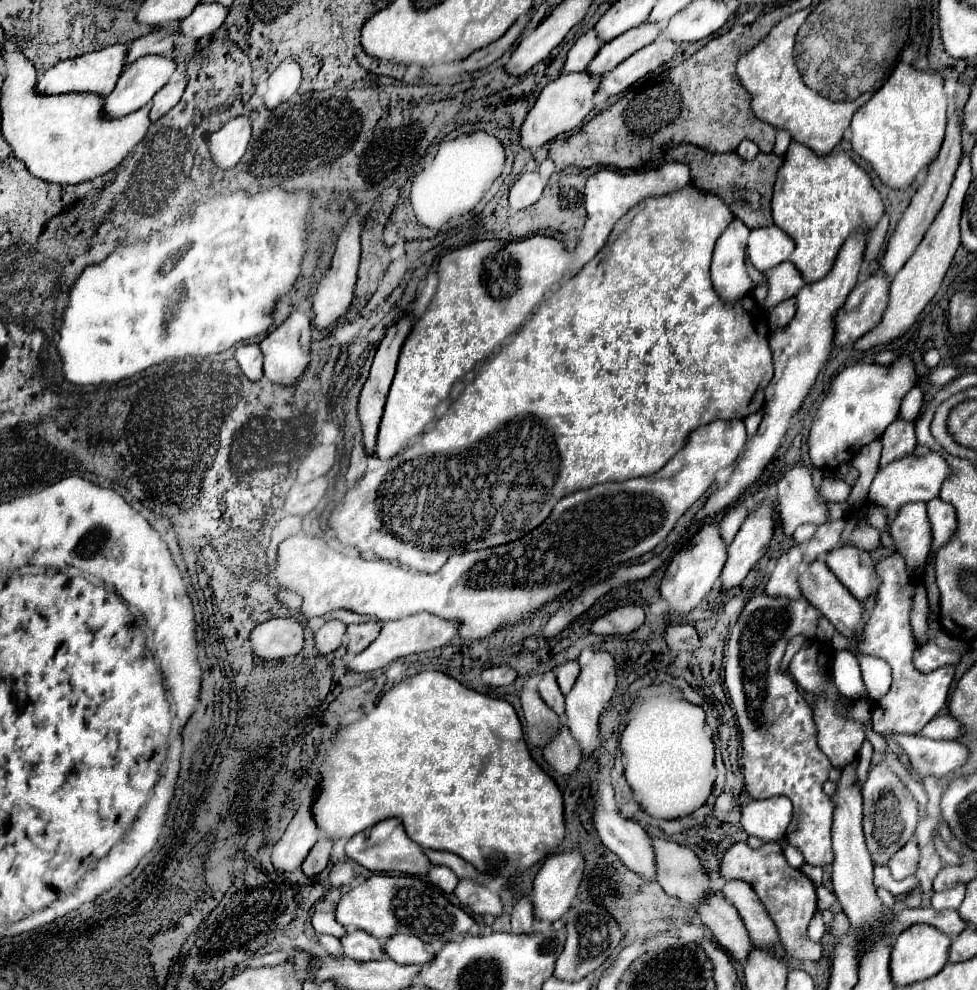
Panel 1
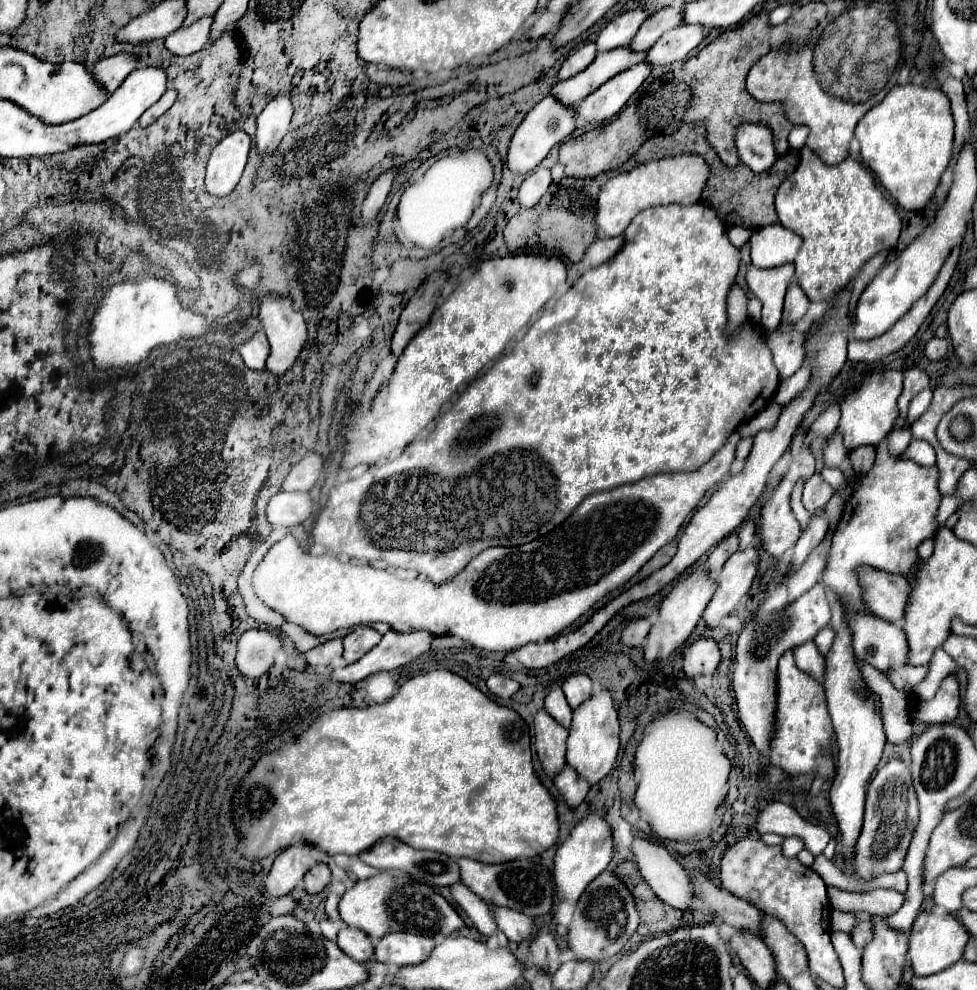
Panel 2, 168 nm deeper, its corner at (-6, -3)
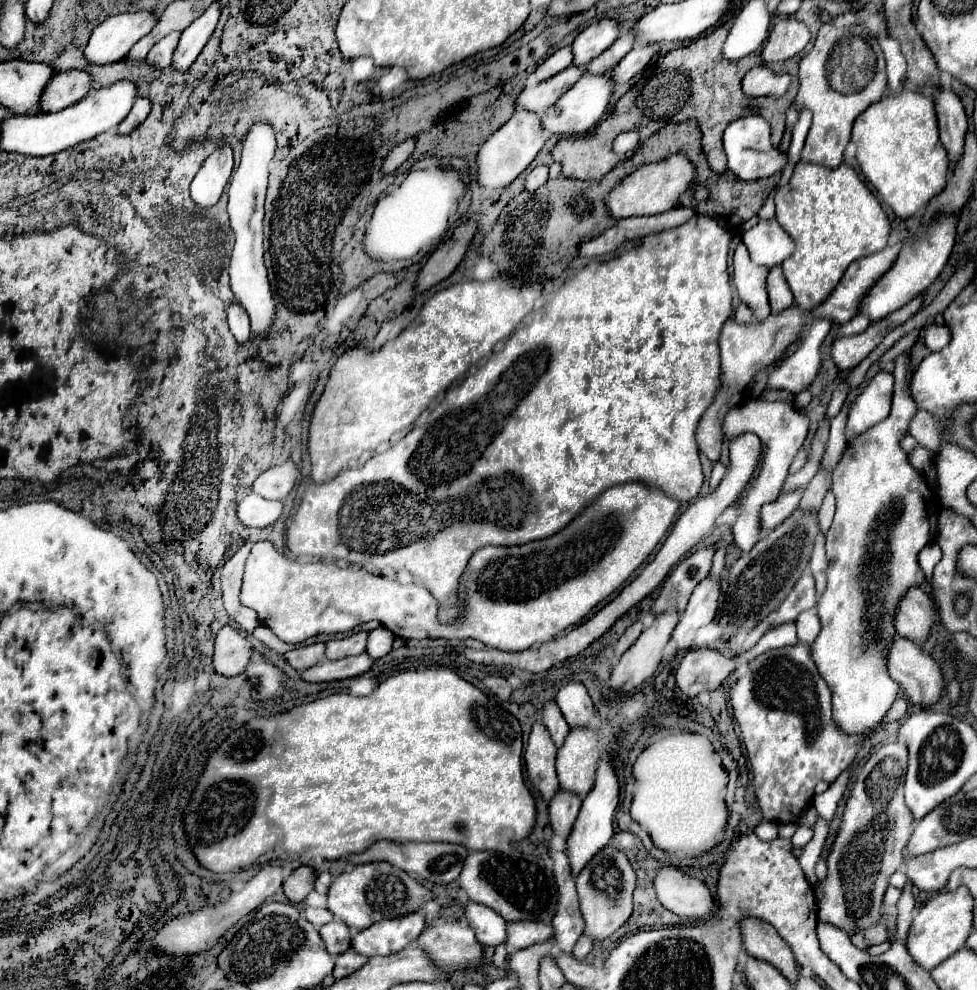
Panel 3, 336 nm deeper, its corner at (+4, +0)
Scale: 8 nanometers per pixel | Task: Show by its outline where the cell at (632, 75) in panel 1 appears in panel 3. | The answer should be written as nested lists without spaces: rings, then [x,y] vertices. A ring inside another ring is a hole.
[[[608,74],[602,76],[582,76],[568,92],[560,96],[556,104],[546,108],[546,112],[540,116],[540,124],[550,134],[582,134],[588,128],[592,128],[604,114],[608,100],[614,92],[614,84],[610,84]]]

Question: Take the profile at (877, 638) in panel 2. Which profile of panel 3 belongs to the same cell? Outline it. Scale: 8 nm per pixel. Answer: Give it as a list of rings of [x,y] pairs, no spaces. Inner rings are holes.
[[[898,636],[890,648],[890,676],[898,680],[908,700],[916,706],[936,704],[942,698],[944,676],[940,664],[918,644]]]

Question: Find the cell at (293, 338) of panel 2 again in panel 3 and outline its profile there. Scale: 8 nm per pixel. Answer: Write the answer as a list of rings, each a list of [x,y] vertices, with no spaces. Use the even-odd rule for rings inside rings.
[[[254,124],[242,144],[242,160],[238,170],[230,180],[228,190],[228,216],[230,228],[234,230],[234,250],[230,258],[230,286],[236,300],[244,306],[250,316],[252,330],[264,334],[270,328],[274,318],[274,298],[270,292],[266,266],[264,266],[264,248],[262,248],[262,220],[264,220],[264,198],[268,184],[268,164],[274,158],[274,130],[268,124]]]

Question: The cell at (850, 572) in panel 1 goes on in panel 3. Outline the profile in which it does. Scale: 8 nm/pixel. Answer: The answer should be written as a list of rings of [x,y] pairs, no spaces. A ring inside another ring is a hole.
[[[910,588],[898,606],[898,616],[894,620],[898,634],[906,640],[922,644],[934,630],[936,624],[936,604],[920,588]]]

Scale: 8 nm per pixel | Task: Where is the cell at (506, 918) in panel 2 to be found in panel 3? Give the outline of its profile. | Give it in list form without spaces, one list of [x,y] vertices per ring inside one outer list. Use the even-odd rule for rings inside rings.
[[[518,922],[518,924],[508,924],[508,948],[528,948],[538,942],[546,942],[554,938],[554,928],[550,924],[542,922]]]

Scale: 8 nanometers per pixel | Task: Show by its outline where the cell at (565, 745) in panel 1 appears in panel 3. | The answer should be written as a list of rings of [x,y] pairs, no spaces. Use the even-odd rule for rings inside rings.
[[[556,792],[554,800],[550,802],[550,824],[552,824],[552,830],[554,834],[562,836],[564,840],[570,836],[572,832],[572,824],[580,812],[580,796],[570,796],[570,794],[564,794],[564,792]]]

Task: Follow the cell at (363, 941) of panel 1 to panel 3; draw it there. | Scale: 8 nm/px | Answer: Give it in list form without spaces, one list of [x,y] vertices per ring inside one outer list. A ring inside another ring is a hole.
[[[328,922],[320,928],[320,936],[326,944],[326,950],[328,954],[332,956],[338,956],[342,952],[346,952],[350,948],[350,940],[352,940],[352,934],[350,934],[350,928],[344,924],[344,922]]]

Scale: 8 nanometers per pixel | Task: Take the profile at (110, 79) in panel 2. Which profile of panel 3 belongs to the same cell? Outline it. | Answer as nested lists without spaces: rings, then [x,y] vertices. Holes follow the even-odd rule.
[[[68,70],[54,74],[40,94],[40,112],[58,112],[76,104],[92,90],[92,78],[82,70]]]

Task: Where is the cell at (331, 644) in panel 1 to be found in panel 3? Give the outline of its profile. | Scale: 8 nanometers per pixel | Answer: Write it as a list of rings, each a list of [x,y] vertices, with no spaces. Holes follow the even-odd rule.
[[[318,642],[318,644],[310,644],[310,646],[302,646],[302,648],[294,648],[290,652],[284,654],[284,658],[288,660],[288,664],[294,668],[294,670],[306,670],[314,664],[318,664],[320,660],[324,660],[324,644]]]

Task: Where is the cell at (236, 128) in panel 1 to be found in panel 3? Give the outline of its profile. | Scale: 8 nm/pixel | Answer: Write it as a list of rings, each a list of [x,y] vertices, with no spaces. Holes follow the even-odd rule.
[[[230,146],[218,148],[204,160],[200,172],[196,174],[196,178],[190,186],[190,196],[198,206],[210,208],[220,200],[224,186],[230,180],[232,164],[234,162],[232,162]]]

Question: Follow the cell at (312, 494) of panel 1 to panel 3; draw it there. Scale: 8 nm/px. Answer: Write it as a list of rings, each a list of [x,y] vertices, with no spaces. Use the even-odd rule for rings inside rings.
[[[248,494],[236,508],[238,520],[248,528],[266,528],[276,522],[282,514],[282,504],[276,500],[266,500],[258,494]]]

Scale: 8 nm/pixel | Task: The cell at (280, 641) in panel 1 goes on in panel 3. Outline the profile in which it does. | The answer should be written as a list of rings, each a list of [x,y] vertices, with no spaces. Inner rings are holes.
[[[224,626],[218,630],[214,638],[214,654],[212,666],[222,676],[240,674],[250,662],[250,642],[242,632],[232,626]]]

